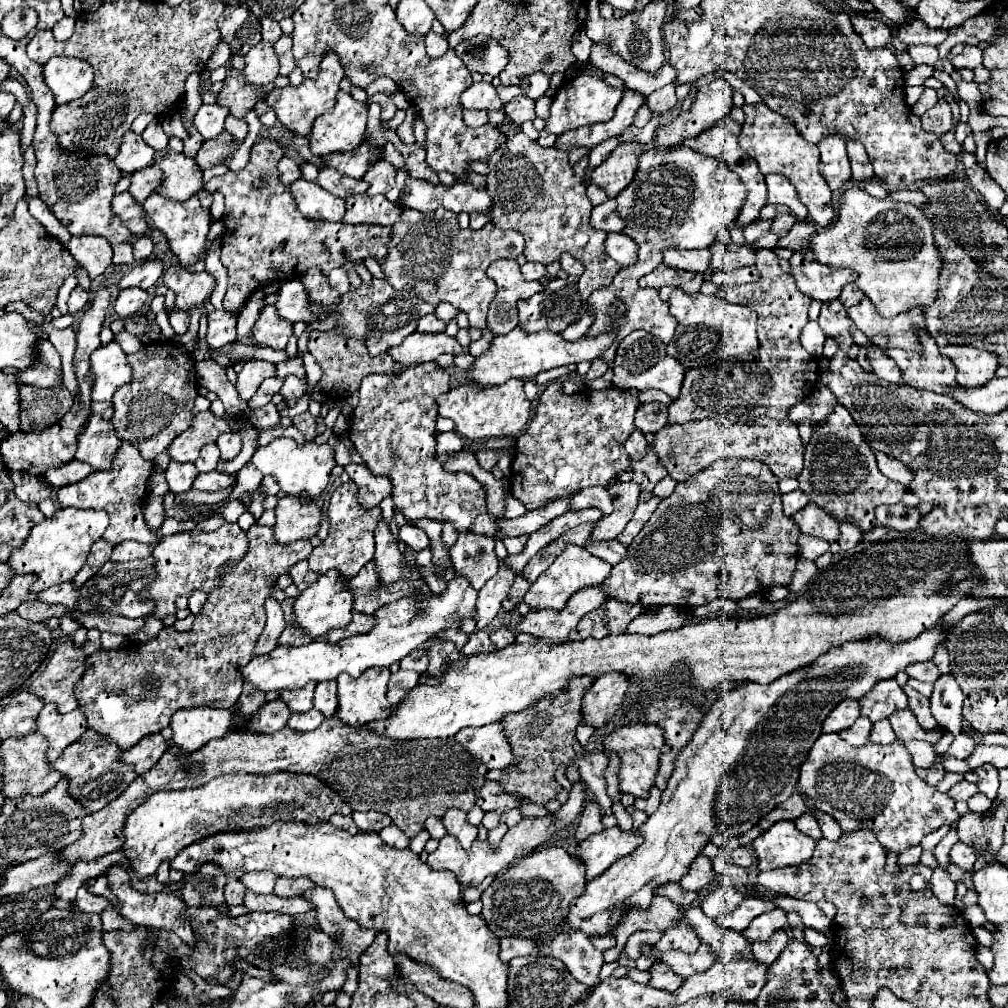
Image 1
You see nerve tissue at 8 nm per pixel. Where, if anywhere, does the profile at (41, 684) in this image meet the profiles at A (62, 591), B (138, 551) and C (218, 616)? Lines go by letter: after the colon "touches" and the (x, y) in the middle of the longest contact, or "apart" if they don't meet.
A: apart
B: apart
C: touches (78, 681)

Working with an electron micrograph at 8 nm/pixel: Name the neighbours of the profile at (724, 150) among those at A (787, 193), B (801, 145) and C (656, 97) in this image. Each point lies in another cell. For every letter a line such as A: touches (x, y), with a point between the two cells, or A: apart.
A: touches (767, 189)
B: touches (748, 153)
C: apart

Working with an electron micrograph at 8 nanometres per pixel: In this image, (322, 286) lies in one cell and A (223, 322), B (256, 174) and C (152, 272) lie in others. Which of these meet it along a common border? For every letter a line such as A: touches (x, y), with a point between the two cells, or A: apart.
A: apart
B: touches (314, 266)
C: apart

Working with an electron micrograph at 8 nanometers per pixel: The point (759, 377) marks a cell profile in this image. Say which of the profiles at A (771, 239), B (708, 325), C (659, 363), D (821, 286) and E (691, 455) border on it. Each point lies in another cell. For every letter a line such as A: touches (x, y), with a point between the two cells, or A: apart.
A: touches (765, 248)
B: touches (755, 322)
C: touches (681, 385)
D: touches (800, 290)
E: touches (729, 418)

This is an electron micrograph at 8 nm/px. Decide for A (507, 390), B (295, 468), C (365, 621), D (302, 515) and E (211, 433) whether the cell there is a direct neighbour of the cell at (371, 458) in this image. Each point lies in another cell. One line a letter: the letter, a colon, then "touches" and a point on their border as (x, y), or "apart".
A: touches (437, 398)
B: apart
C: apart
D: apart
E: apart

